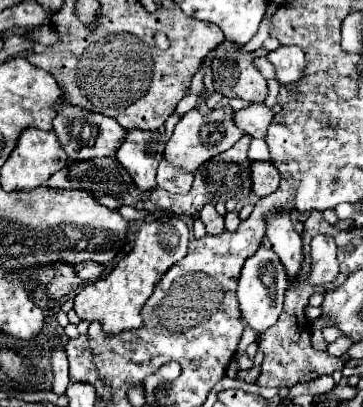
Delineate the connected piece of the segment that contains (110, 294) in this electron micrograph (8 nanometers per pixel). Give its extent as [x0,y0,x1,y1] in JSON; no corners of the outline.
[74,213,190,333]

